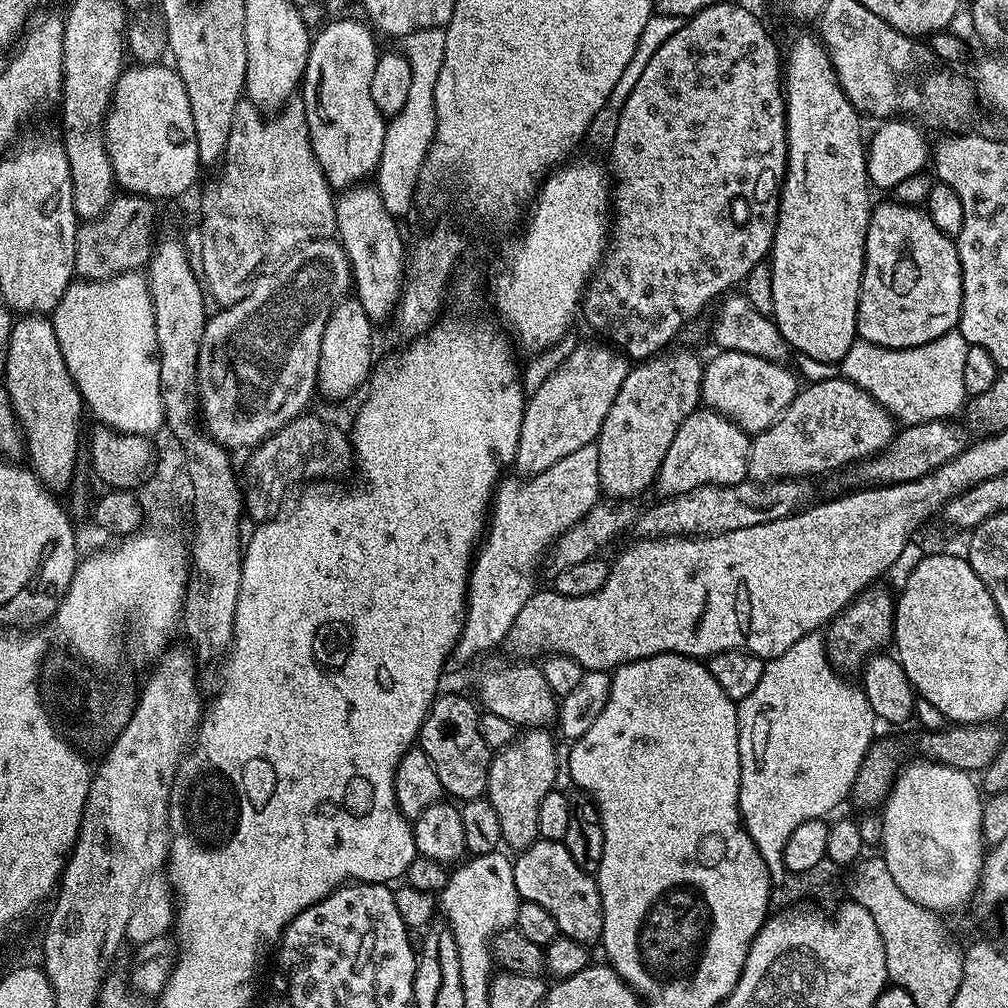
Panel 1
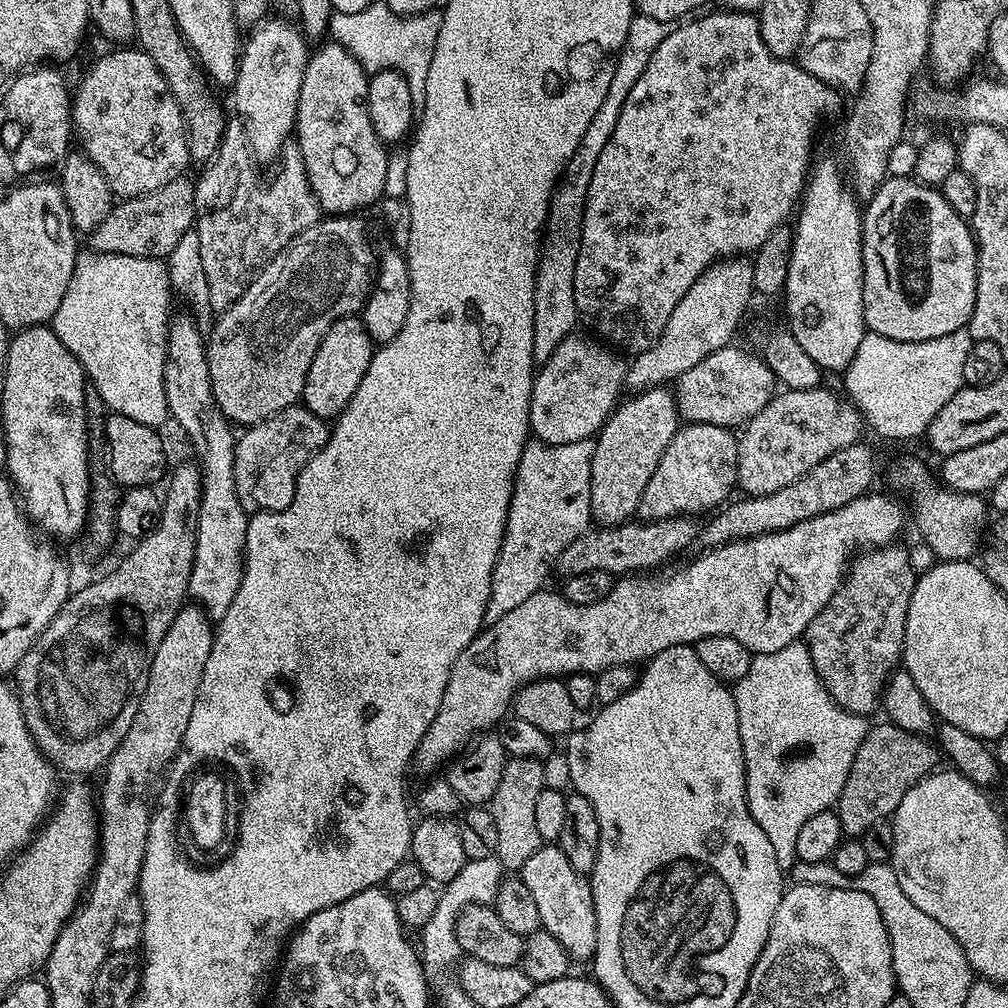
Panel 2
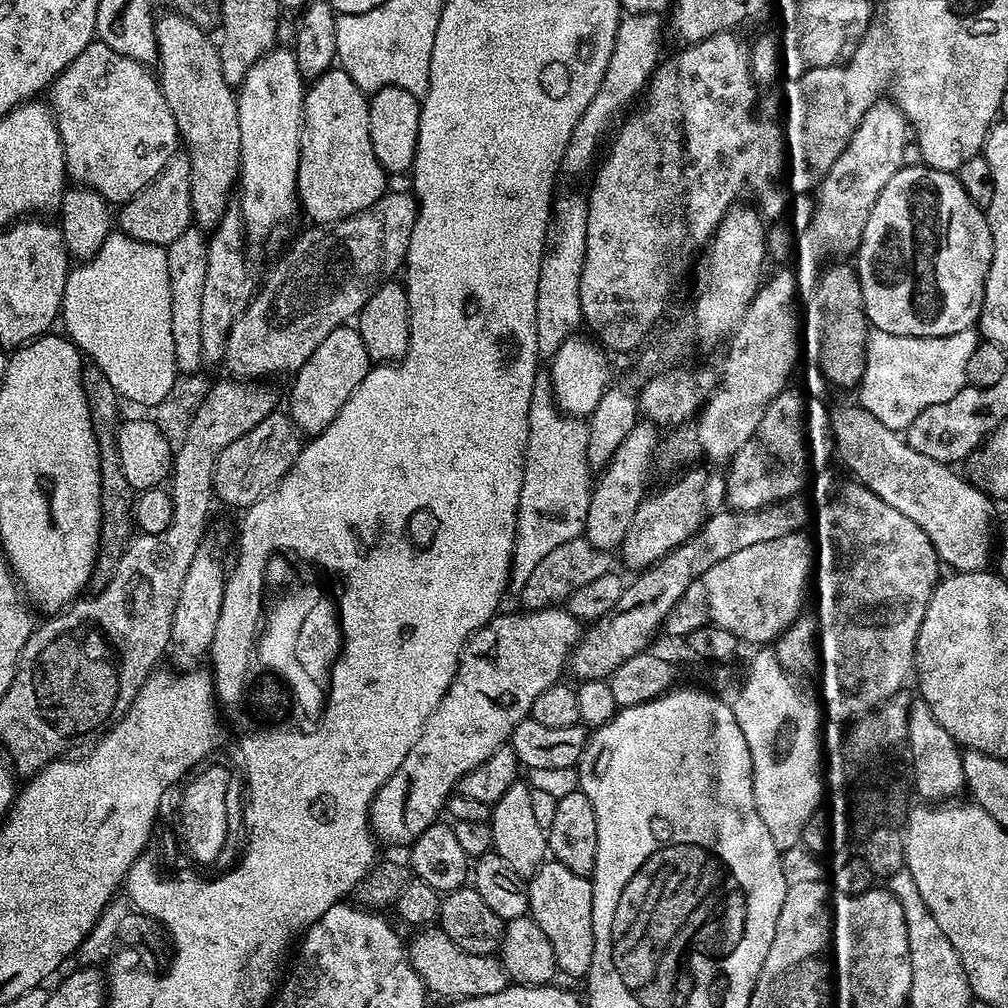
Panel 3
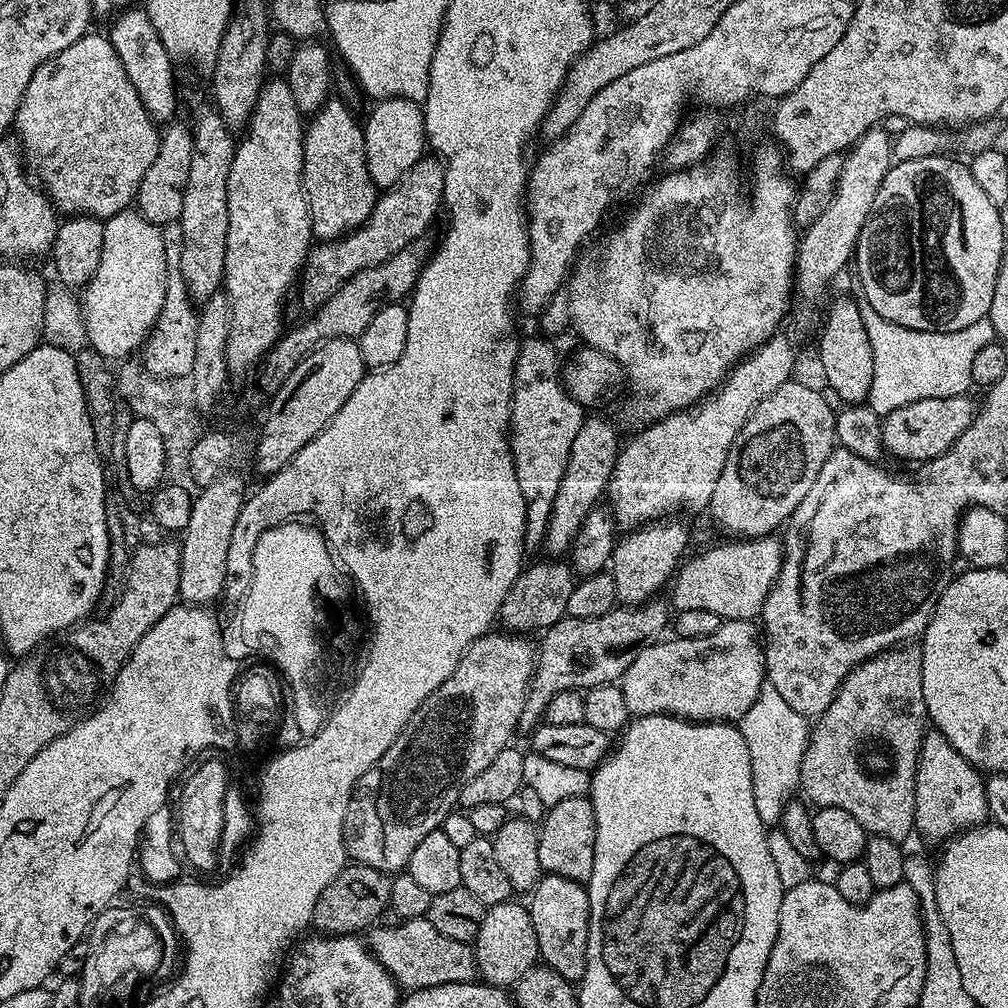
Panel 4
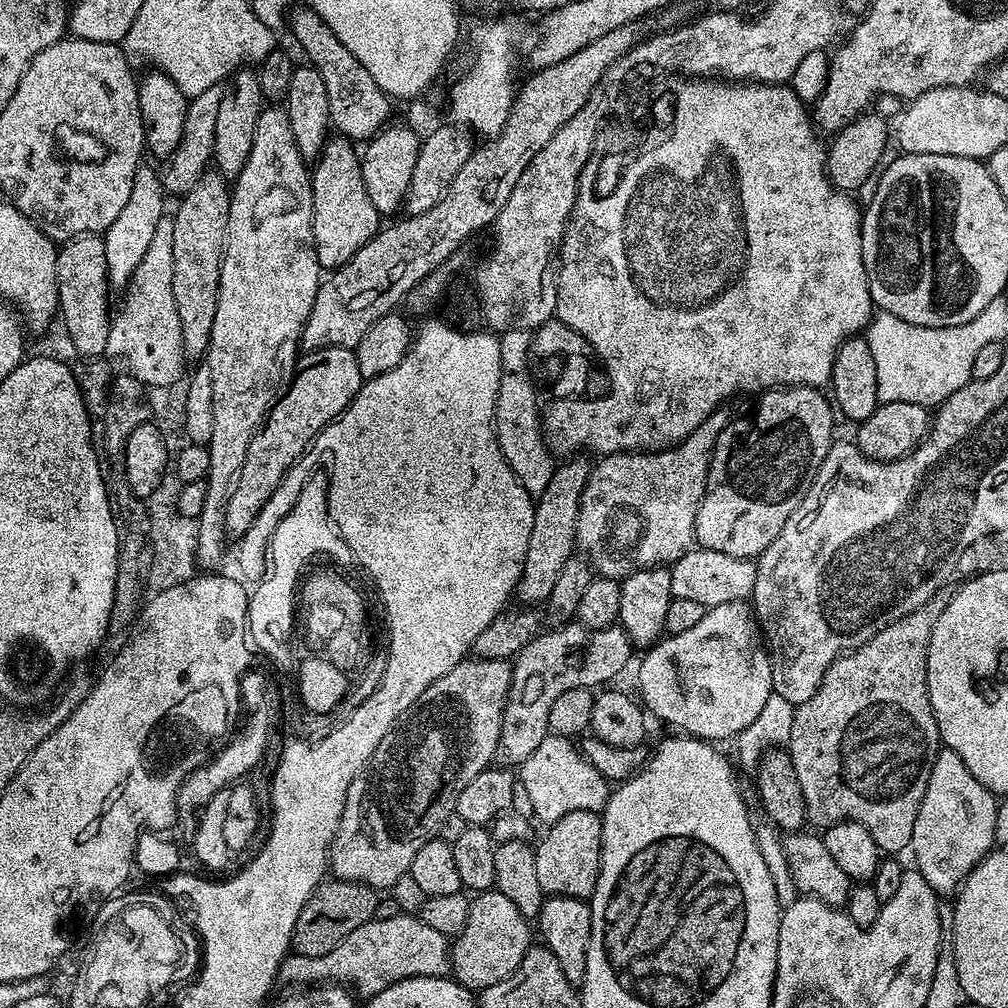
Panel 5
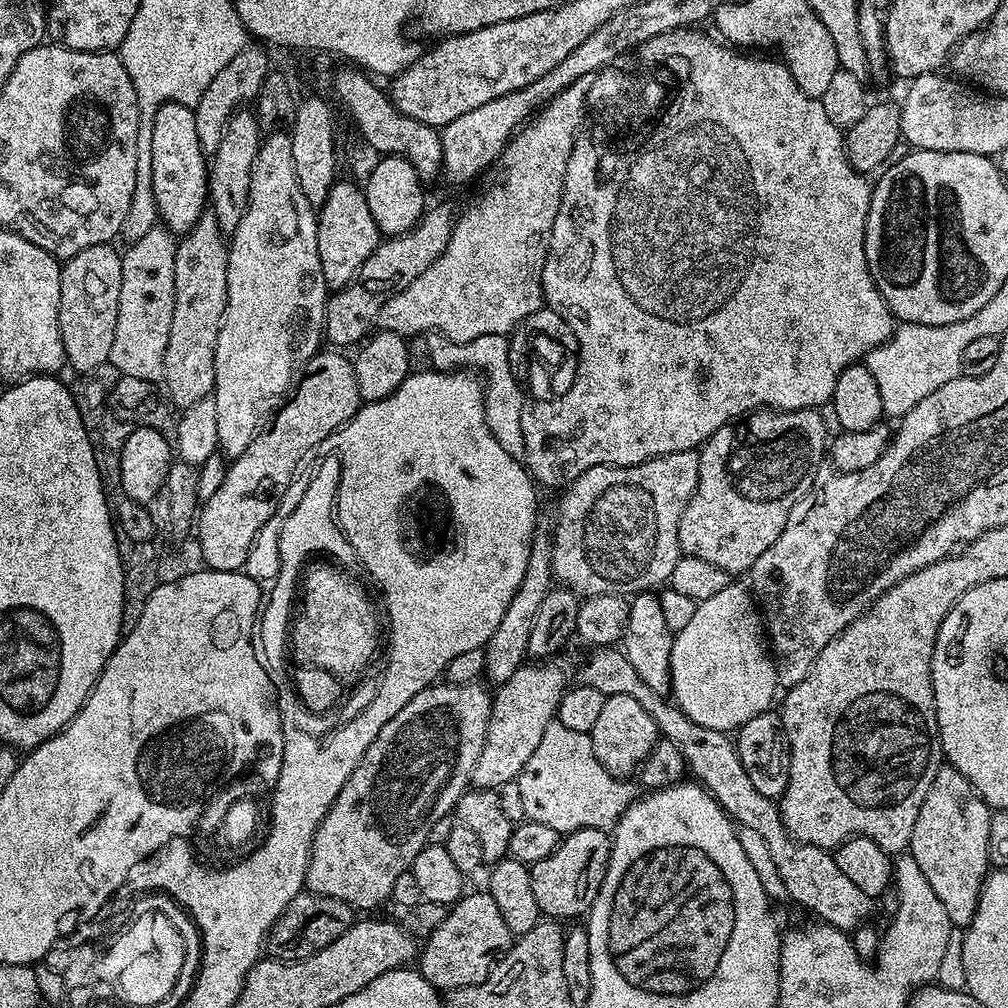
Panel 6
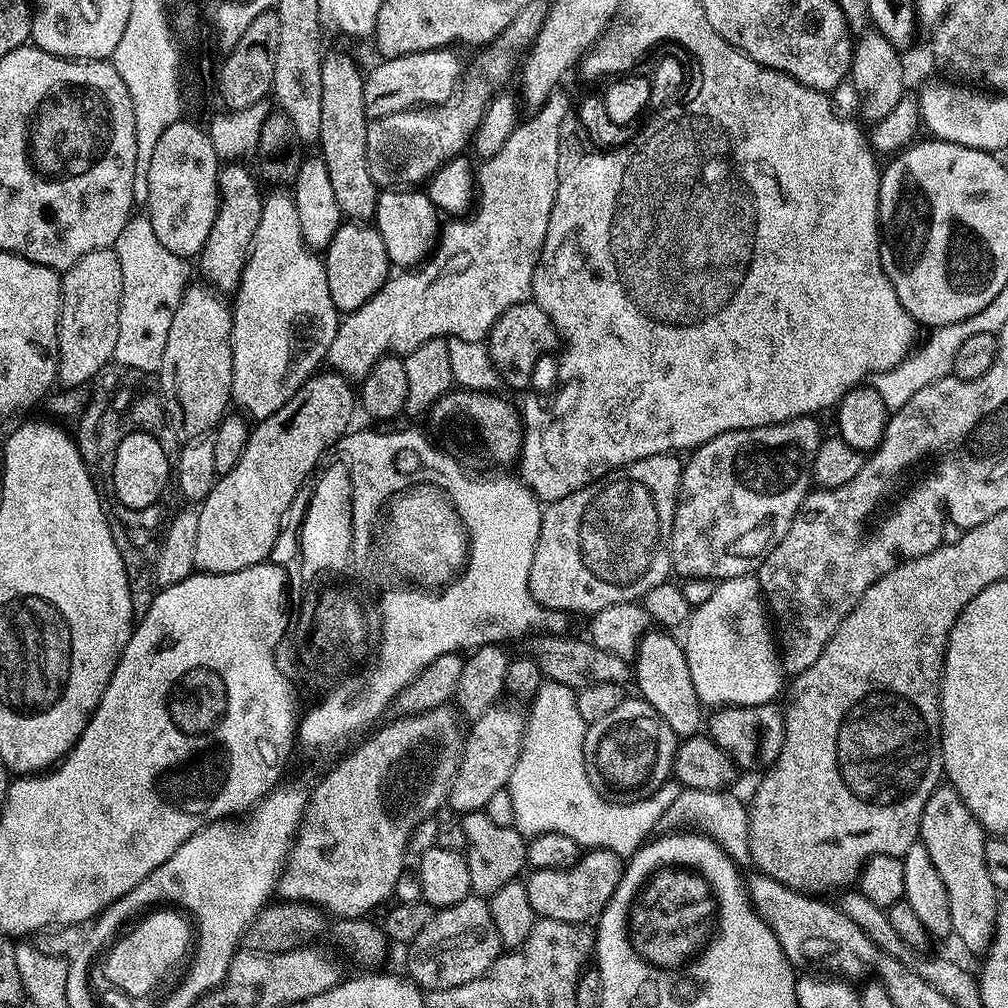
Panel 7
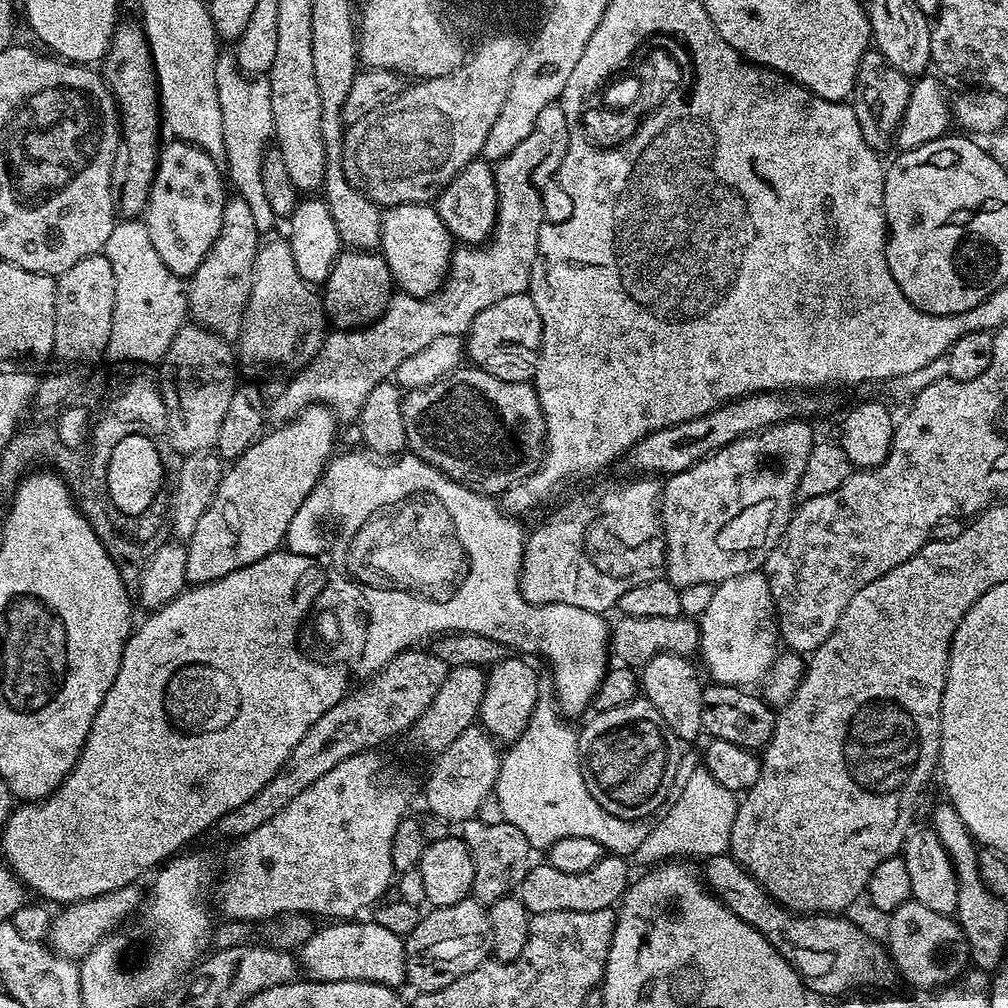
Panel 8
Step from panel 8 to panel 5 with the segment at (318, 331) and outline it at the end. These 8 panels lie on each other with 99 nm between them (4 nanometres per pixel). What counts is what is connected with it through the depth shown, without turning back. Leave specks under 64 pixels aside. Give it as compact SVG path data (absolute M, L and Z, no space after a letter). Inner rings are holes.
M265 106L260 111L260 117L258 118L258 126L254 130L254 146L250 146L250 158L246 158L246 166L242 166L242 170L234 177L234 183L231 185L230 191L232 193L232 201L230 202L230 222L228 223L228 229L226 230L226 242L224 243L224 261L222 262L222 270L220 271L220 285L218 286L218 310L214 310L214 326L210 330L210 342L208 343L208 351L206 353L206 367L210 370L210 382L214 382L214 434L210 434L210 438L207 442L208 450L208 474L206 477L207 484L205 486L205 505L202 506L202 512L199 516L199 524L197 526L197 550L196 550L196 562L201 569L212 570L216 563L224 556L224 540L226 541L225 533L222 531L224 527L224 507L226 502L230 498L232 493L232 485L236 483L238 474L242 470L242 462L246 462L246 449L250 446L250 438L254 438L254 434L260 429L260 424L263 422L264 417L268 415L272 405L275 404L279 398L280 393L284 391L287 383L292 378L292 371L296 369L296 362L298 359L298 353L301 351L300 347L300 335L302 330L306 326L306 322L310 318L310 306L314 306L314 298L318 294L320 289L320 281L322 279L322 269L318 258L316 257L316 251L314 250L314 230L312 229L312 178L310 175L309 165L306 163L304 156L301 155L298 150L298 142L294 142L294 130L290 130L290 118L288 112L282 106Z

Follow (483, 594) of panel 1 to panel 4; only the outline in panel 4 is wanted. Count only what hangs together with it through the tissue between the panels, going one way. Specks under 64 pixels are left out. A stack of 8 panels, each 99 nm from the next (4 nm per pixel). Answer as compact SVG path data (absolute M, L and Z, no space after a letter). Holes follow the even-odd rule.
M543 335L524 336L520 341L518 358L512 375L512 404L508 419L508 444L512 447L514 474L518 474L518 490L526 502L526 530L524 543L529 549L539 549L544 542L544 535L554 510L554 498L558 498L558 486L562 486L562 474L566 474L566 462L570 462L570 446L578 435L578 426L582 426L586 412L579 399L564 389L560 381L560 356L551 339Z

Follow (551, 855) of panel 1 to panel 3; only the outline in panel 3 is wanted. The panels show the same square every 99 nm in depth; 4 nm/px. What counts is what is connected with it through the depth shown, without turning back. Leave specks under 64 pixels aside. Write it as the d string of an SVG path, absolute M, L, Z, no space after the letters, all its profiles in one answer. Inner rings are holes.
M548 858L527 881L527 886L528 911L532 920L542 926L542 934L550 938L557 969L568 976L587 977L590 962L594 962L594 898L591 879L574 874L574 870L562 866L562 862Z

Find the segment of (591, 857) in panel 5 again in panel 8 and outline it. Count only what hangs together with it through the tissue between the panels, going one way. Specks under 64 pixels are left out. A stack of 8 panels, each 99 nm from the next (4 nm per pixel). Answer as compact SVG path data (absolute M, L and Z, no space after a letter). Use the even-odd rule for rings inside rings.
M605 854L598 862L594 862L594 866L590 866L590 870L582 870L582 874L562 874L562 870L554 870L554 866L547 862L536 862L526 874L526 878L522 878L518 895L522 906L526 906L532 916L558 910L606 910L619 905L625 890L628 889L628 864L625 857Z

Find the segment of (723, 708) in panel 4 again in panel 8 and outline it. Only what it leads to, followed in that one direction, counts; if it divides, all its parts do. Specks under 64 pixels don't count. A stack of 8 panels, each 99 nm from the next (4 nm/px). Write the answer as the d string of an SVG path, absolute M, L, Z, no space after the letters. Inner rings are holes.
M763 571L738 574L738 578L723 580L715 585L714 598L710 598L710 606L698 617L700 626L700 647L698 656L704 659L708 672L717 684L729 684L732 687L747 689L750 684L759 685L772 669L772 663L778 655L778 621L776 607L770 594L768 579Z

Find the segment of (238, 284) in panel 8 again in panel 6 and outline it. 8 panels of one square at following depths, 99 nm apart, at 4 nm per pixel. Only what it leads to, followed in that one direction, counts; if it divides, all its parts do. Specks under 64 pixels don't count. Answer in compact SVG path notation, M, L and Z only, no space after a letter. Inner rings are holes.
M241 110L232 115L222 134L222 142L218 142L218 150L211 153L208 170L210 210L216 215L220 231L225 234L235 232L238 222L242 222L242 214L246 214L250 198L250 178L261 143L262 133L255 111Z

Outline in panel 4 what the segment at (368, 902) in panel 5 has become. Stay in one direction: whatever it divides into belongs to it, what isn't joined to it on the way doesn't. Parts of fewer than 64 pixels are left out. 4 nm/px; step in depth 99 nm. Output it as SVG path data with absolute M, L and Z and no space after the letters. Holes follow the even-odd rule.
M355 862L345 864L338 878L322 890L314 906L311 927L326 936L348 936L359 933L359 928L371 929L379 921L376 919L384 911L389 911L391 885L392 876L382 870L374 870L374 866Z

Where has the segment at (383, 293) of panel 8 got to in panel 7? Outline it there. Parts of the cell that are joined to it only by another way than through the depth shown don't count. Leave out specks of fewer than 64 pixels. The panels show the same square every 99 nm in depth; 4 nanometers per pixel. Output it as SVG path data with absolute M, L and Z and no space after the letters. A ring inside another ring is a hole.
M368 222L341 223L328 247L323 249L322 259L330 298L334 298L336 311L341 314L357 312L388 281L390 275L386 242L382 242L382 234L378 234L376 227Z

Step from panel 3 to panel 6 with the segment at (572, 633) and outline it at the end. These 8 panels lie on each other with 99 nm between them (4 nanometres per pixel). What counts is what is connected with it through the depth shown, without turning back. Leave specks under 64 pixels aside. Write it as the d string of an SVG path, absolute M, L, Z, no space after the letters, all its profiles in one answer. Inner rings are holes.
M437 682L432 687L424 688L418 694L414 694L414 698L410 698L410 702L406 702L406 706L402 706L402 710L398 710L398 714L394 714L394 718L390 718L390 722L386 722L386 726L382 726L382 730L378 730L378 738L374 738L374 742L370 742L370 750L366 750L366 754L362 754L354 774L350 774L346 786L342 786L338 798L333 802L332 808L314 834L312 853L308 859L308 873L304 879L307 891L338 898L342 902L352 905L356 910L376 908L383 900L387 901L391 897L394 881L398 879L398 874L409 871L416 855L424 849L425 844L429 843L430 826L434 826L434 822L438 822L438 818L449 815L455 809L460 795L469 791L472 771L484 749L486 730L490 722L493 693L487 692L487 690L489 691L480 682L471 684Z

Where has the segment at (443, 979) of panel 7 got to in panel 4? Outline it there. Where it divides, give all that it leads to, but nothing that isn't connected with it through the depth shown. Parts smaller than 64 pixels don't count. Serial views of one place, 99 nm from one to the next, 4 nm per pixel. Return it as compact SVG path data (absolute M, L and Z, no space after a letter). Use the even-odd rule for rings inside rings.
M507 900L501 904L491 905L482 918L482 926L474 941L476 970L479 979L496 988L507 989L514 986L531 968L537 967L540 960L538 934L534 934L534 922L527 907Z

